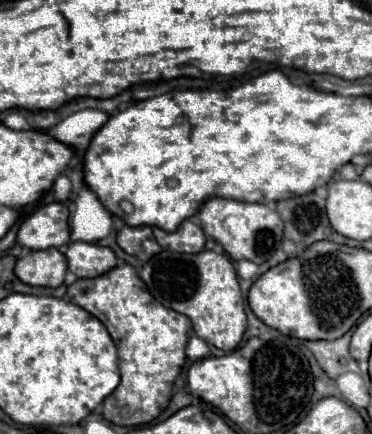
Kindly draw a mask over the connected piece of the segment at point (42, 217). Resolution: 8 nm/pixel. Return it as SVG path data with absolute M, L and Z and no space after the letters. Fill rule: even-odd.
M52 202L36 212L32 212L18 230L18 244L30 250L46 250L60 248L70 242L70 226L68 226L68 208L62 202Z

